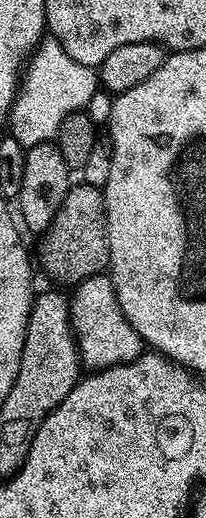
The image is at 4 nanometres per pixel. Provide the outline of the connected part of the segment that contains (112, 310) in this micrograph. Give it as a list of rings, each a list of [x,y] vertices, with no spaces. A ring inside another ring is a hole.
[[[96,273],[75,286],[68,302],[68,318],[72,321],[76,352],[80,354],[80,363],[85,370],[99,371],[115,365],[125,365],[145,352],[146,343],[138,331],[130,327],[126,315],[122,315],[122,307],[118,307],[111,276]]]

